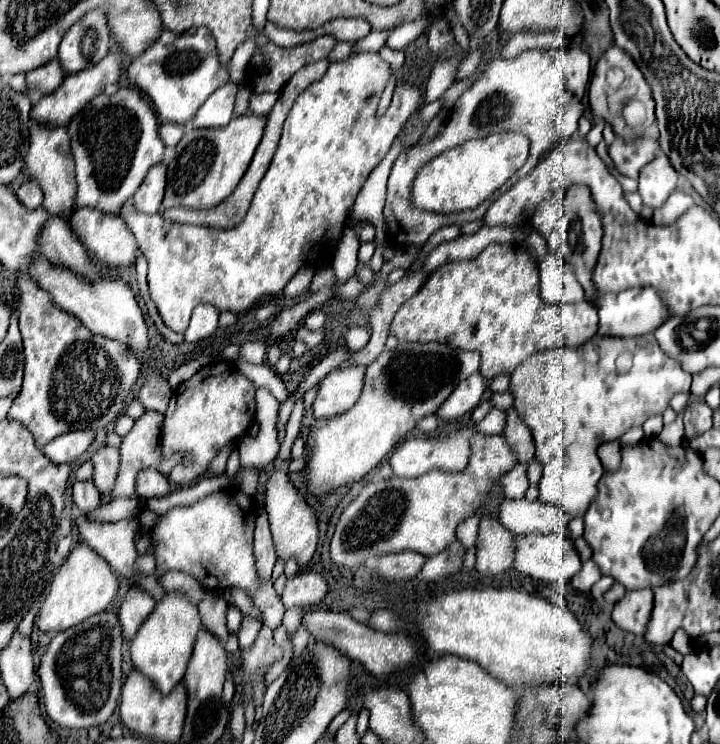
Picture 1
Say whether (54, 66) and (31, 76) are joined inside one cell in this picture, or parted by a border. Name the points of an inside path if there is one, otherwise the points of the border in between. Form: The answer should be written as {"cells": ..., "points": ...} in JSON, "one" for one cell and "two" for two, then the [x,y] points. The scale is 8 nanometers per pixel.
{"cells":"one","points":[[46,83]]}

